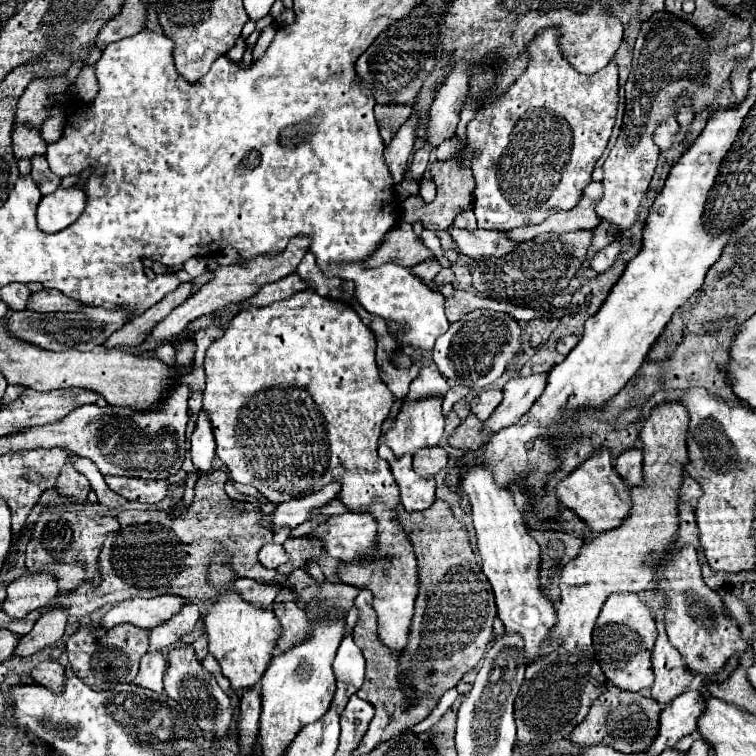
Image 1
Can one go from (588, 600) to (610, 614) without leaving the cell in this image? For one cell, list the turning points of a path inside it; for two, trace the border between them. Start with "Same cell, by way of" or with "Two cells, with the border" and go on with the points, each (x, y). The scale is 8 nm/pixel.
Two cells, with the border (609, 685), (608, 679), (603, 671), (601, 671), (601, 667), (599, 667), (595, 657), (592, 644), (593, 631), (605, 601), (612, 594), (638, 594)

